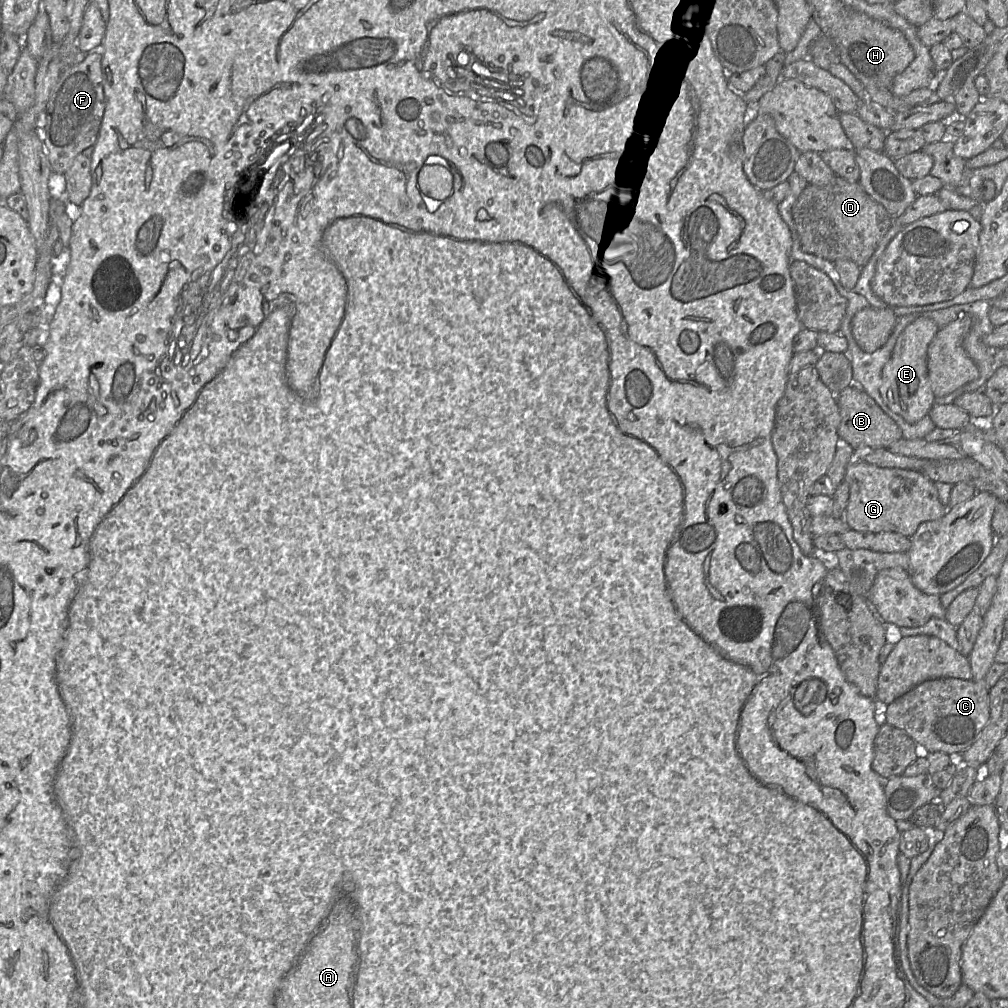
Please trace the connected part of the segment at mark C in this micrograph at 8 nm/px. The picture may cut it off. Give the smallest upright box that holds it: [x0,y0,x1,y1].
[881,678,989,756]

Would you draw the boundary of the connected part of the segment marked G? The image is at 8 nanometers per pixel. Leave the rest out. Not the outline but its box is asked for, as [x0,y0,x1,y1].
[842,460,948,538]

